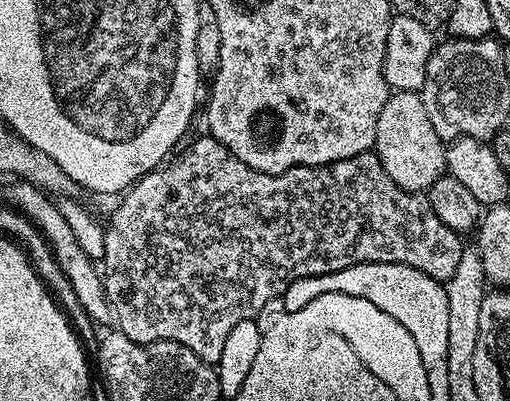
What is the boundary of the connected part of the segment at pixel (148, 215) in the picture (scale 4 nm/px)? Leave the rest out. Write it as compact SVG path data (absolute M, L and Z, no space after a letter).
M203 134L199 140L194 140L187 146L179 160L173 160L165 166L155 168L153 172L147 172L135 184L131 184L119 199L123 200L119 202L118 209L111 214L110 225L107 223L104 228L104 258L100 261L102 285L110 303L113 327L132 338L132 342L180 342L204 362L217 365L220 350L224 350L224 338L228 338L232 328L238 322L255 319L257 312L265 304L270 304L273 300L275 303L286 291L286 287L300 278L328 274L357 264L407 264L439 282L450 280L452 274L456 274L456 265L460 263L460 254L464 247L463 237L444 226L440 218L436 218L436 210L432 210L429 199L423 193L401 189L388 176L380 158L373 151L361 152L352 158L344 158L331 164L289 168L280 174L268 174L240 162L240 158L228 151L215 136Z

